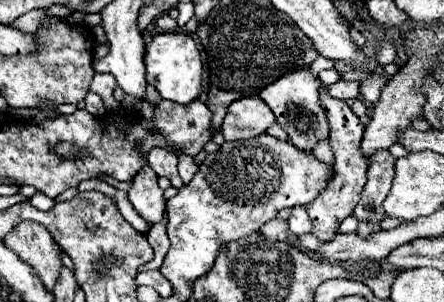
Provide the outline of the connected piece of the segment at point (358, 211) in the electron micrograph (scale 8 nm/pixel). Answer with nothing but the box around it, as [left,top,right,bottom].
[353,152,395,238]

